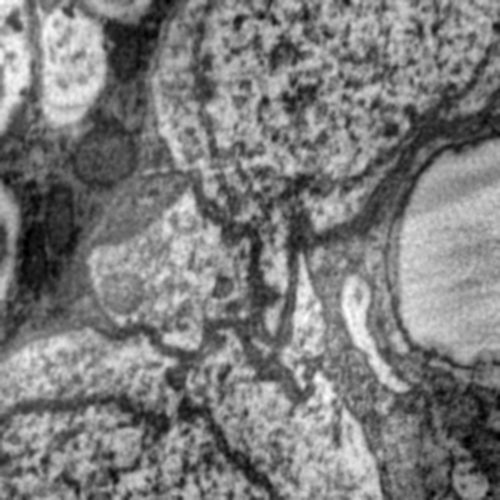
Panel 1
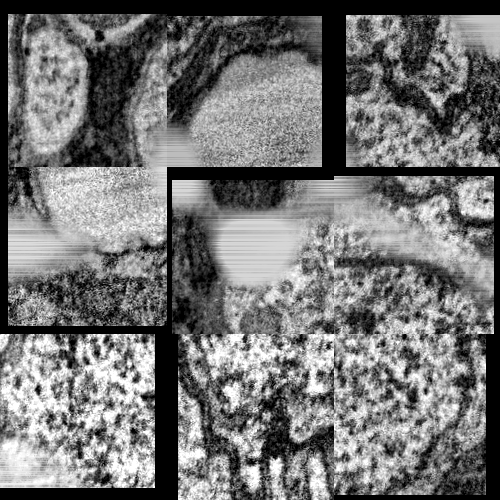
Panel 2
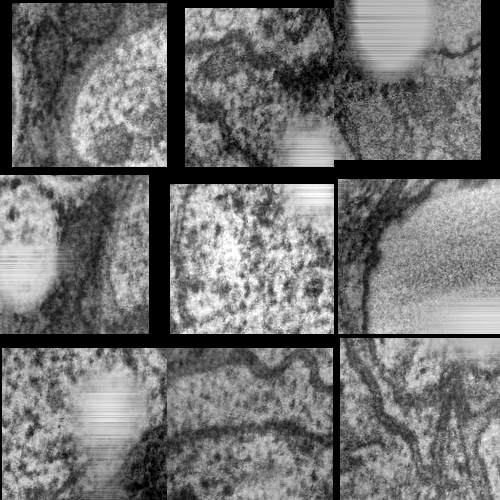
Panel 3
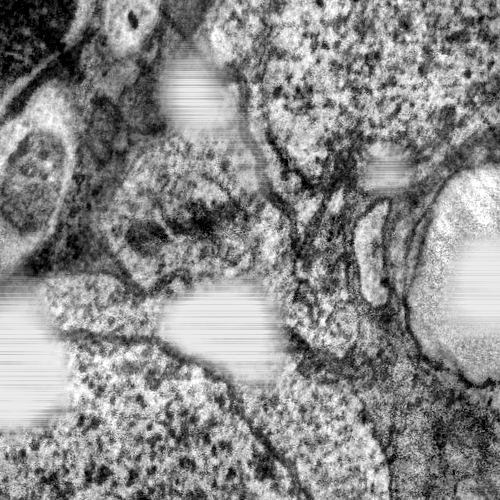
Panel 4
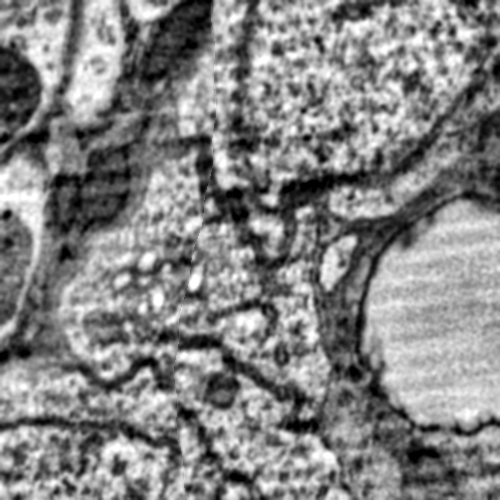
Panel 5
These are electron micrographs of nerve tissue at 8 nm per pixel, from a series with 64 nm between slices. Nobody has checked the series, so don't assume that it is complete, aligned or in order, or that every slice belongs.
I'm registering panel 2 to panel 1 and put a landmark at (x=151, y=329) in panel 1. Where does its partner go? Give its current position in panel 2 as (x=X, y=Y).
(x=449, y=196)

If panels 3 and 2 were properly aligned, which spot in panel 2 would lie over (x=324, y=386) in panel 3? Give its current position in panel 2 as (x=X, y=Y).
(x=462, y=220)

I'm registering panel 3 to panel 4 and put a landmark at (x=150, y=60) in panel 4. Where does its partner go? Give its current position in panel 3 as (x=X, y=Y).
(x=53, y=304)

